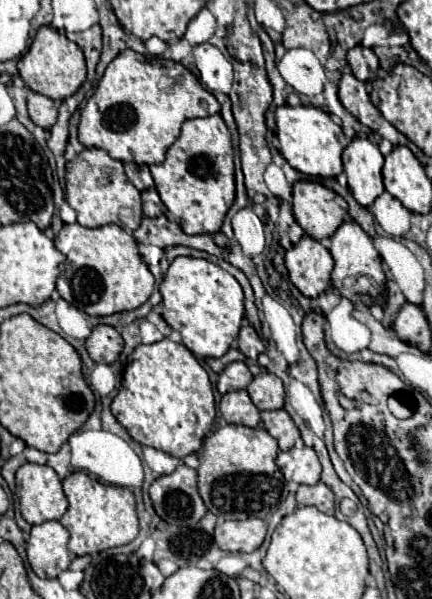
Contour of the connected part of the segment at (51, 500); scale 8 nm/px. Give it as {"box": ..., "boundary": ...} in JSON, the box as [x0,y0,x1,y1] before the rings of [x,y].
{"box":[17,463,69,525],"boundary":[[[25,463],[17,471],[17,491],[21,515],[29,525],[59,519],[69,507],[61,479],[47,465]]]}

